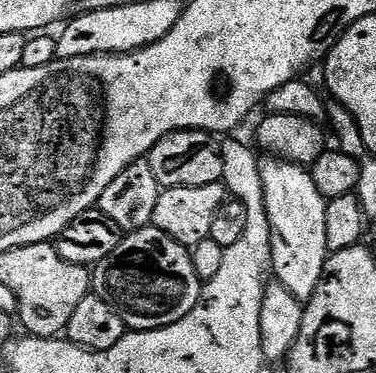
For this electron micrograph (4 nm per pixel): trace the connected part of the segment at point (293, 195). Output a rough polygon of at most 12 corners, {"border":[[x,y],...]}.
{"border":[[288,159],[258,164],[272,275],[312,297],[328,258],[327,200]]}

